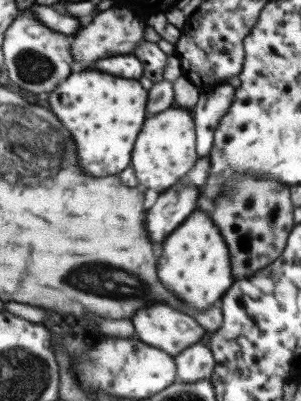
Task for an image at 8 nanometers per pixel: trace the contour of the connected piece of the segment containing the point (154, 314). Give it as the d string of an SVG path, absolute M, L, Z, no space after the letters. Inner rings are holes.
M166 304L146 308L132 320L140 339L174 357L202 342L208 333L193 316Z

